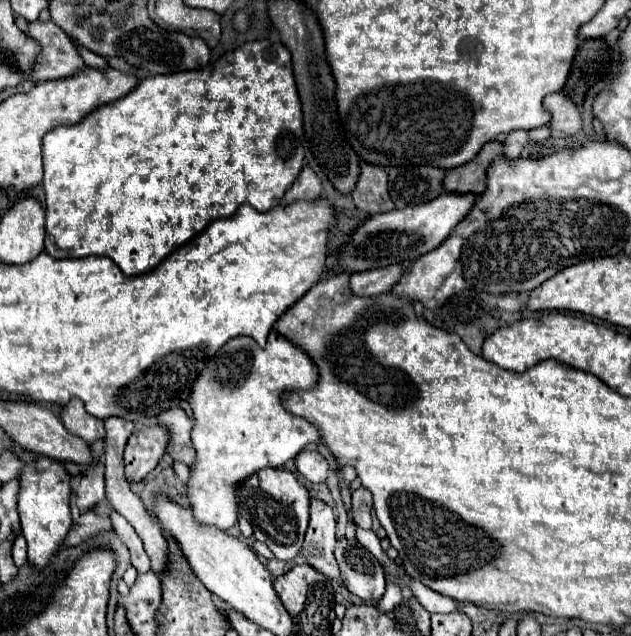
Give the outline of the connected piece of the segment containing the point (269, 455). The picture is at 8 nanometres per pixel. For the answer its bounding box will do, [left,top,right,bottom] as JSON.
[186,333,322,531]

